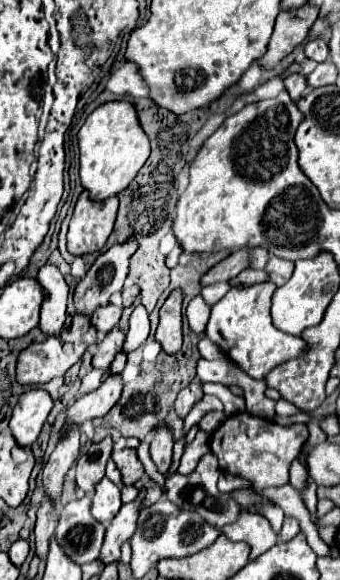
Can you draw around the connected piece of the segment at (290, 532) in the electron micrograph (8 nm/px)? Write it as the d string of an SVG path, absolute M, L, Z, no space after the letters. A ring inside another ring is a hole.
M285 518L285 522L283 522L283 528L281 528L281 532L279 532L279 536L281 536L281 542L287 542L287 540L295 538L297 534L299 534L299 522L297 522L295 518Z

